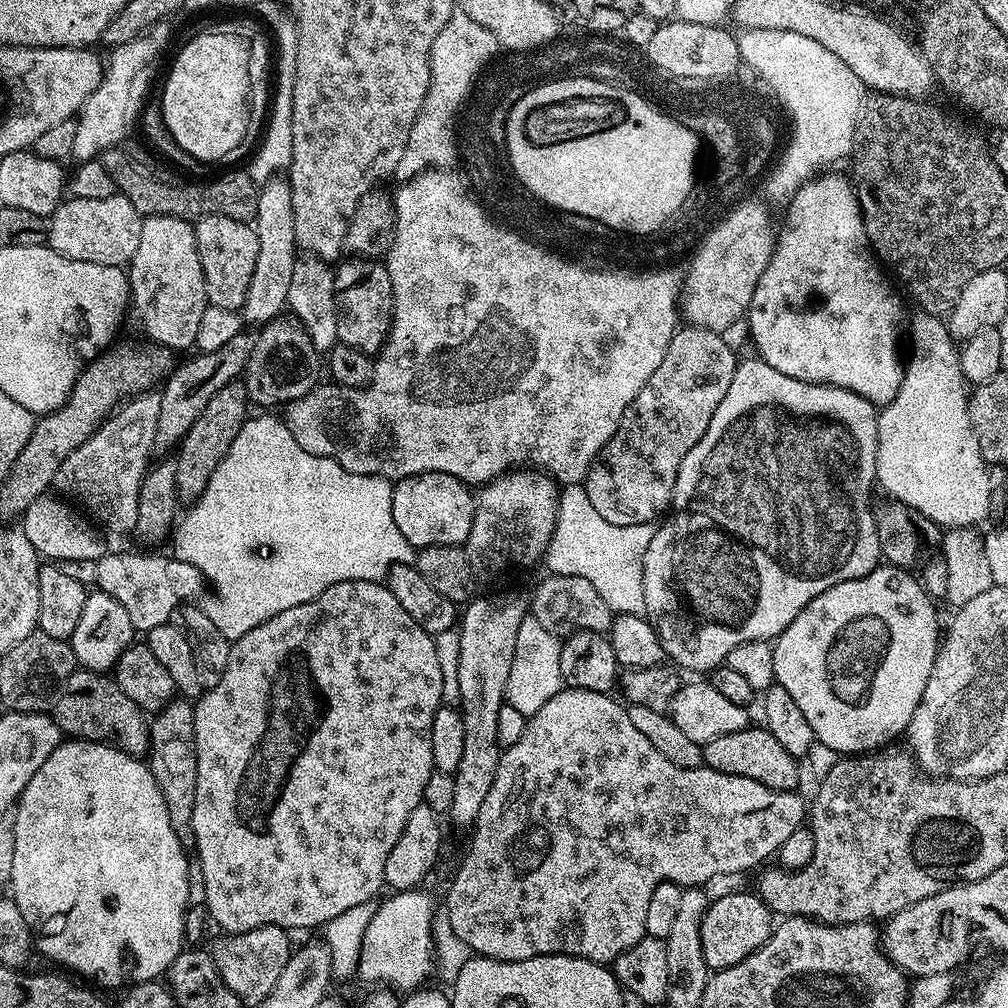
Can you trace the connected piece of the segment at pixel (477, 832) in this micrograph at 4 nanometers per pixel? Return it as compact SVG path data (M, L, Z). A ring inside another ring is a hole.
M563 687L558 694L554 694L554 698L550 698L550 702L546 702L546 706L542 706L542 710L538 710L534 715L525 719L524 729L521 737L518 738L518 742L514 742L513 745L505 747L501 751L498 770L494 774L493 784L490 785L490 794L486 794L486 802L482 802L482 806L478 810L478 818L470 832L472 841L468 844L468 853L465 854L460 869L453 874L452 885L448 888L446 915L450 926L454 930L454 934L458 934L458 938L462 938L462 942L466 942L466 946L472 949L476 956L487 956L490 960L525 960L535 956L581 956L587 960L593 960L595 964L611 965L626 950L630 950L630 946L637 944L646 935L646 905L650 903L650 894L654 894L654 886L658 886L662 882L674 882L681 886L704 886L707 885L707 880L712 880L715 876L732 876L735 872L746 871L747 868L757 867L756 869L759 869L761 865L768 862L763 862L763 860L768 860L771 856L773 859L779 853L782 842L786 842L786 838L790 838L790 834L794 834L794 830L798 830L805 823L806 800L799 796L799 791L776 792L770 786L762 786L762 782L754 782L754 778L722 774L718 770L707 766L698 768L674 766L674 762L670 762L670 758L666 758L666 754L658 754L658 750L654 750L650 738L646 738L646 734L641 734L638 731L638 726L634 726L634 722L630 722L627 707L619 699L616 701L614 697L615 695L607 692Z

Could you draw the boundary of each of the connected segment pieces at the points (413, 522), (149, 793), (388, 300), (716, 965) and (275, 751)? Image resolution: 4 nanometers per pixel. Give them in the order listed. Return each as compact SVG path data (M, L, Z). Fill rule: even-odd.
M423 472L404 476L392 486L394 522L402 530L402 538L419 550L426 546L463 546L474 522L476 500L469 485L445 472Z
M79 738L65 739L52 751L50 758L46 758L46 762L38 766L38 774L30 778L30 782L22 790L20 799L14 805L14 815L16 818L14 870L10 881L10 895L16 901L18 910L22 910L22 918L26 918L39 955L41 952L42 955L49 956L50 959L57 960L68 968L73 968L68 970L75 973L77 977L95 982L105 989L120 987L123 989L125 986L141 984L147 980L160 980L186 944L184 914L188 911L190 903L188 899L190 856L189 853L184 853L184 848L180 845L181 833L176 832L170 822L170 814L166 810L162 790L158 790L158 782L154 782L154 774L149 770L147 763L143 759L112 747L111 744Z
M348 258L335 269L334 309L337 311L337 338L339 343L350 346L354 350L362 350L369 354L379 352L392 325L392 283L387 267L372 258Z
M755 891L728 892L709 903L702 918L702 954L706 954L709 969L729 968L767 944L773 931L774 913L764 905Z
M347 580L346 582L331 584L326 590L322 590L322 594L318 594L310 602L302 602L302 606L290 606L290 610L282 610L282 614L274 614L274 618L262 622L262 626L254 626L254 630L250 630L231 641L231 646L232 649L222 674L215 677L213 684L216 685L213 688L211 685L194 704L198 790L194 794L194 814L192 815L190 835L196 839L194 856L200 861L202 878L206 886L206 898L202 903L211 923L213 920L220 927L219 931L224 934L245 932L271 924L285 930L293 930L292 928L316 928L316 930L320 930L325 924L338 918L338 914L346 914L346 910L351 910L353 906L362 906L375 901L381 895L381 893L379 894L380 888L385 887L386 858L390 858L390 850L394 850L394 842L398 842L398 838L402 834L402 826L406 826L406 818L410 818L410 814L424 799L426 782L430 782L430 774L434 770L434 754L430 750L430 726L434 722L434 714L442 706L443 700L440 699L445 699L446 696L442 690L442 666L438 662L436 641L429 632L422 630L422 626L418 626L418 622L414 622L414 618L410 618L410 614L406 614L406 610L402 610L402 602L398 602L398 598L394 598L394 594L388 589L387 583L374 580Z

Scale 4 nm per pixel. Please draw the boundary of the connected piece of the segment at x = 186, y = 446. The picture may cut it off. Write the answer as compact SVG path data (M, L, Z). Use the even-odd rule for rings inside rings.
M232 381L218 390L214 397L206 402L202 412L195 419L194 425L187 431L177 445L174 459L175 488L177 499L185 504L195 503L206 488L206 482L217 468L218 463L230 448L230 443L237 437L238 430L248 418L246 413L247 392L241 381Z

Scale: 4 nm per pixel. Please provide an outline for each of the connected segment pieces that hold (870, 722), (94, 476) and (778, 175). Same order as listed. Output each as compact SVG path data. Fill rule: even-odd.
M884 562L873 570L857 580L843 580L830 590L818 594L806 607L800 611L798 618L786 626L786 630L781 636L777 636L772 649L774 650L774 674L776 683L782 685L790 693L790 698L798 702L798 710L810 722L810 730L814 730L817 741L825 744L832 752L836 754L863 754L873 750L879 750L892 740L896 735L903 733L907 729L910 718L926 690L926 682L930 678L930 670L936 661L936 649L942 638L942 628L936 625L936 608L931 596L924 591L923 583L919 579L912 577L913 573L906 568L897 568L895 565Z
M147 390L123 401L100 429L66 457L62 466L58 466L55 491L91 517L101 529L129 533L135 529L138 490L154 456L152 443L154 430L158 428L159 409L160 393L156 390Z
M782 28L757 31L755 36L756 45L746 38L741 39L740 51L751 52L753 61L764 69L764 75L779 89L793 115L791 142L786 158L778 161L769 171L772 173L764 188L769 205L783 205L791 201L801 185L820 170L816 168L831 160L840 160L843 156L844 159L851 157L860 101L866 92L854 70L850 70L850 66L831 53L819 39L803 36L798 30Z

